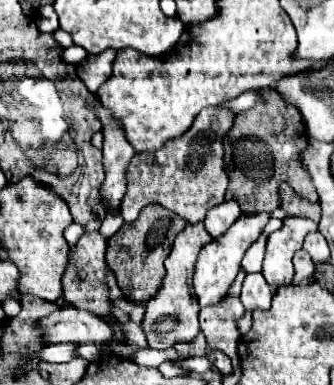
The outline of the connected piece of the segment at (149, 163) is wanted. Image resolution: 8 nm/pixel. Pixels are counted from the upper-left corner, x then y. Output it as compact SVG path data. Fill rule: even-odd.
M206 107L192 127L178 139L168 141L156 153L136 153L128 165L128 191L122 199L120 213L126 223L134 221L148 203L160 203L188 223L204 219L206 211L224 201L228 171L224 167L224 137L232 129L236 113L224 107Z

